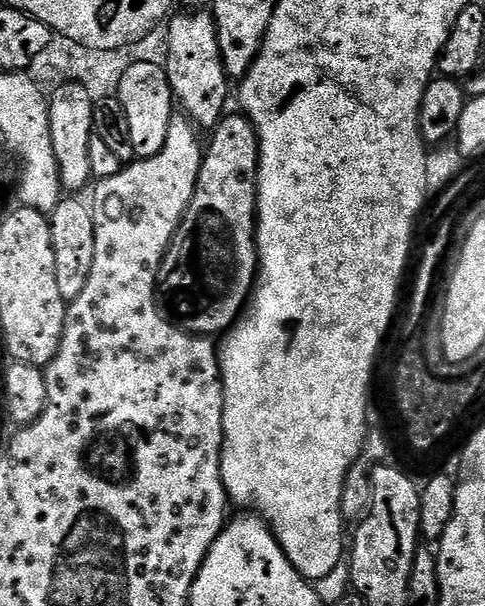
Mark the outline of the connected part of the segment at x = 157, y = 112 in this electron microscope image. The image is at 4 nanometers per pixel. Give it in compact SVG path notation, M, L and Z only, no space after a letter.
M132 61L121 76L117 93L121 108L129 120L129 140L133 144L136 159L152 158L165 148L165 136L169 136L169 124L173 117L173 95L166 69L155 62Z

